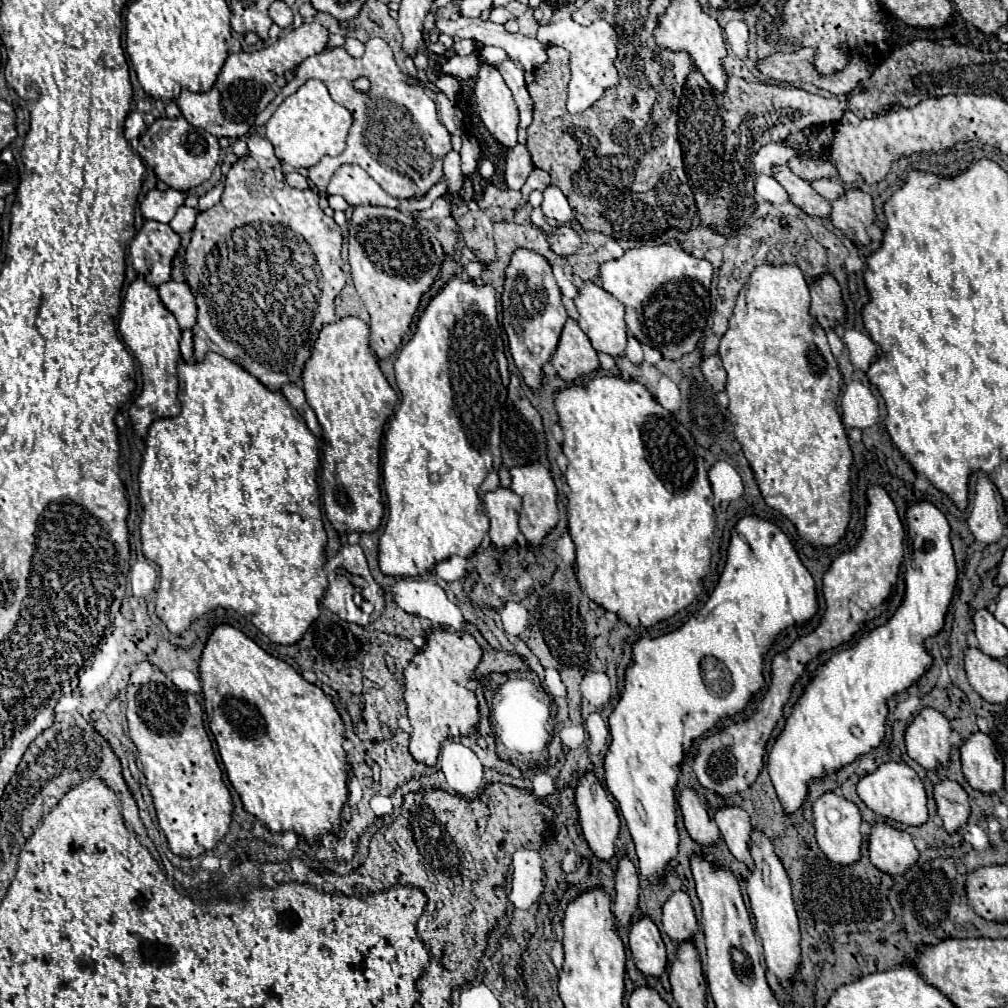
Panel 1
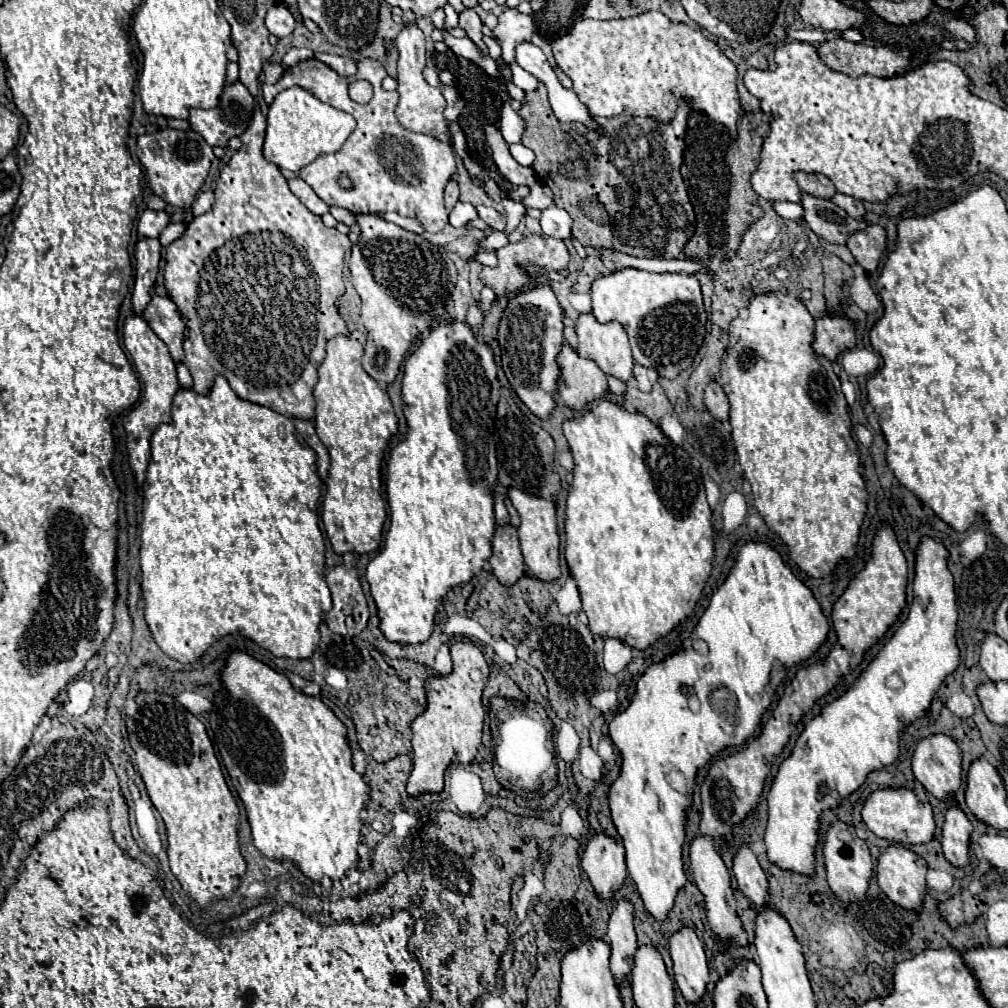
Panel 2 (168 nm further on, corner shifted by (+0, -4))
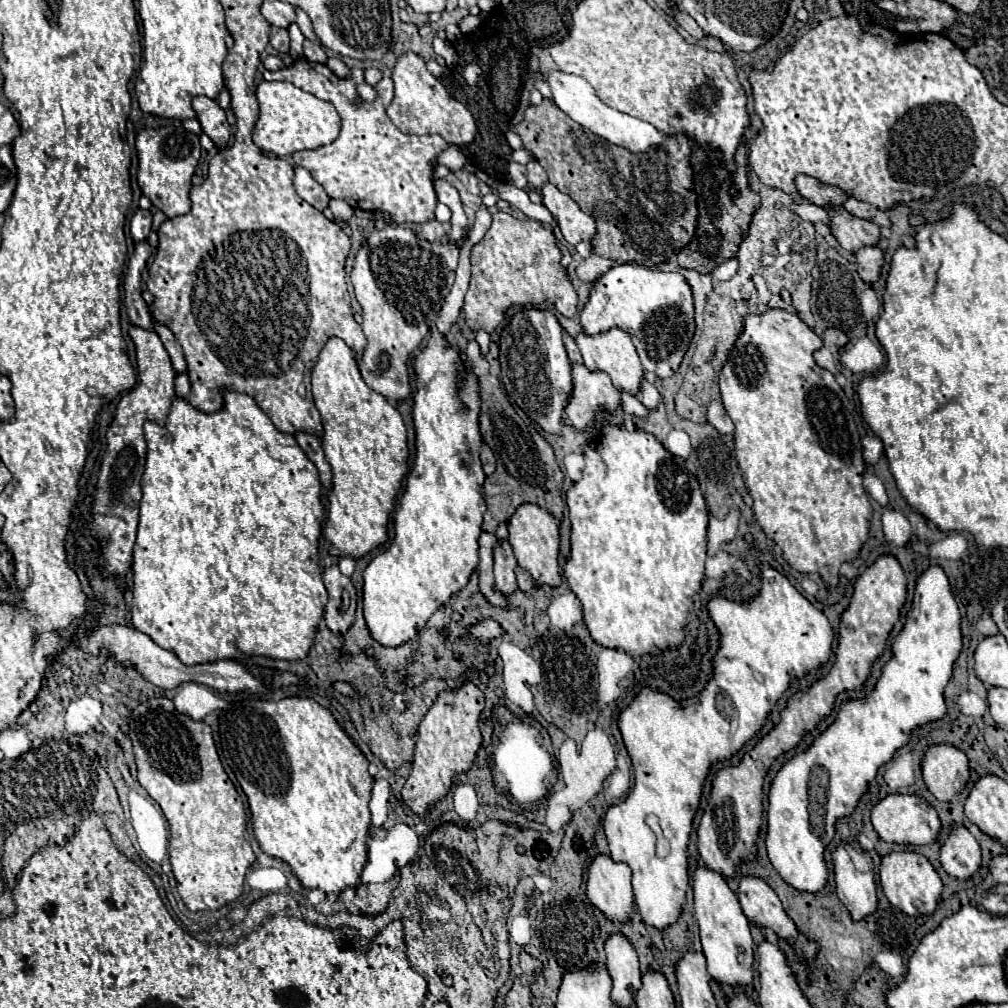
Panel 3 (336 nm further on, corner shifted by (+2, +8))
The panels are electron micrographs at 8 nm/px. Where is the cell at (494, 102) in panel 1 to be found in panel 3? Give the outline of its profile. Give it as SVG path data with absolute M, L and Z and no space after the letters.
M509 162L507 164L507 172L509 172L509 176L511 176L511 180L513 180L513 184L517 188L525 188L527 186L527 168L523 164Z

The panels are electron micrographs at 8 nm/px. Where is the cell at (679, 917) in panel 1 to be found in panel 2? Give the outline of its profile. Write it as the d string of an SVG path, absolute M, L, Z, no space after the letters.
M683 926L671 936L671 960L675 982L685 1002L699 1004L709 984L709 966L693 928Z

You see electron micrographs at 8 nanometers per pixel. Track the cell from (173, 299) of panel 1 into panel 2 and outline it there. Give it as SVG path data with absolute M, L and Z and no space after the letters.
M153 296L149 302L149 310L145 308L143 318L151 326L151 330L165 342L171 358L175 364L183 360L183 332L185 332L185 320L177 312L177 306L167 296Z

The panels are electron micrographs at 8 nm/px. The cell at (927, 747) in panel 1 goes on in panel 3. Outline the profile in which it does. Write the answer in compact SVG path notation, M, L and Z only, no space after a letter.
M931 744L923 754L921 772L931 794L941 802L949 802L969 780L967 756L951 744Z

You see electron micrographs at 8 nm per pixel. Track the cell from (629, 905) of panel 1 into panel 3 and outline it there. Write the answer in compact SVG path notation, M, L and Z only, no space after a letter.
M615 932L609 934L605 940L605 954L607 954L607 970L613 978L611 998L619 1006L633 1006L635 992L641 986L641 972L637 952L627 940L627 936Z

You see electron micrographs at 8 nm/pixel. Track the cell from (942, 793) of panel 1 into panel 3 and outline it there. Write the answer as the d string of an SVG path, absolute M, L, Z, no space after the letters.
M953 826L941 846L941 864L953 878L967 880L979 870L981 850L975 836L965 826Z

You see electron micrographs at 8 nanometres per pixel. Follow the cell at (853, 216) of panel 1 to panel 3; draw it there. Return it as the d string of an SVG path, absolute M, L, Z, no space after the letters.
M877 244L859 248L855 252L855 260L857 260L857 272L867 284L871 284L879 278L879 272L883 266L883 250Z

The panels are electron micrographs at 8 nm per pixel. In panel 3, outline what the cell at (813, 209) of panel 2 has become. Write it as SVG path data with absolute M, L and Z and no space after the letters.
M829 204L825 210L831 220L831 224L829 224L831 234L837 238L837 242L847 252L855 252L867 244L879 242L881 232L879 232L877 224L857 218L857 216L851 216L851 212L847 212L843 206Z

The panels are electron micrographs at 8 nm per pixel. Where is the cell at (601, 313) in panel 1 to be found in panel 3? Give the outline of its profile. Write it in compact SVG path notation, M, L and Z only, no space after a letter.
M609 328L607 332L601 332L599 336L587 336L585 332L581 332L581 334L577 334L575 342L577 342L583 362L589 370L607 372L611 382L615 384L615 388L637 394L639 384L641 384L641 376L643 376L643 366L639 362L639 356L635 352L631 336L627 336L627 332L623 332L621 328Z

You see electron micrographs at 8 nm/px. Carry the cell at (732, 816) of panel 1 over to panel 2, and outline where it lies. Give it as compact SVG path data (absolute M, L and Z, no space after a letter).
M741 846L733 860L733 874L739 882L739 890L749 898L749 902L755 908L761 908L767 904L769 890L767 890L767 876L763 874L755 854L749 846Z

